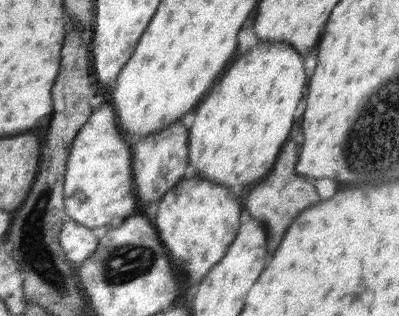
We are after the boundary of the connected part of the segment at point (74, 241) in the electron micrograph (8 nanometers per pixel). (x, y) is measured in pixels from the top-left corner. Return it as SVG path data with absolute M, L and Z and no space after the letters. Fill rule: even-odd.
M71 219L63 226L61 232L61 245L66 258L79 265L97 251L100 240L100 231L87 228Z

